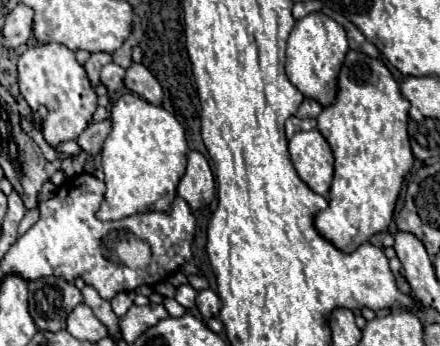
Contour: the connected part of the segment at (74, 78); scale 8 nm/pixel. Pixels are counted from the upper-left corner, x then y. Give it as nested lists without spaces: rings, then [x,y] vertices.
[[[43,44],[37,48],[27,48],[17,62],[17,70],[19,88],[27,104],[31,108],[43,104],[49,110],[43,124],[43,136],[51,146],[57,146],[63,140],[77,138],[87,128],[93,112],[97,110],[97,94],[89,86],[87,72],[77,62],[75,52],[61,44]]]

